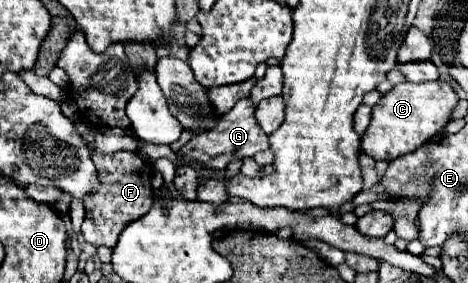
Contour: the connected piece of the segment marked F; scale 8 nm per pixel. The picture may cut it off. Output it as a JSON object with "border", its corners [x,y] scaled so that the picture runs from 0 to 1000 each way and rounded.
{"border":[[[199,534],[199,569],[207,576],[207,597],[216,611],[220,661],[182,710],[182,781],[177,781],[173,823],[182,852],[194,866],[246,873],[254,823],[267,809],[267,795],[297,774],[323,739],[327,583],[318,569],[306,569],[297,541],[276,541],[276,534],[254,534],[237,555]]]}

